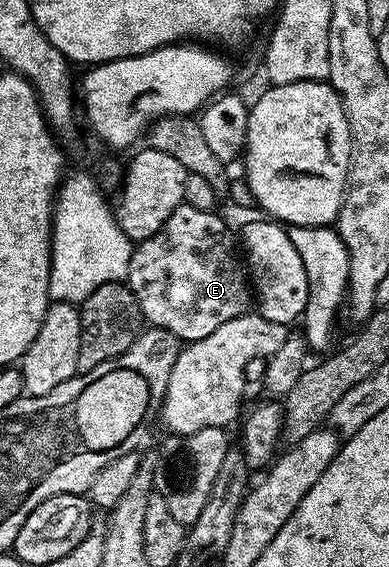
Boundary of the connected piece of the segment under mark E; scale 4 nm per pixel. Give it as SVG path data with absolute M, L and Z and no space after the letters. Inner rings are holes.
M187 204L179 206L170 216L170 220L166 220L166 224L162 224L162 228L154 232L154 236L135 243L130 256L126 285L137 298L143 321L148 326L174 332L174 336L178 336L184 344L210 336L210 332L222 328L226 320L234 320L250 310L250 282L238 257L237 243L236 246L232 243L228 226L218 215L219 213L199 210Z

